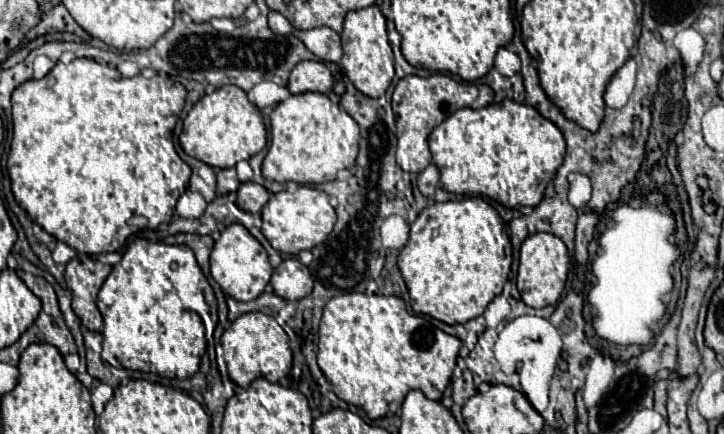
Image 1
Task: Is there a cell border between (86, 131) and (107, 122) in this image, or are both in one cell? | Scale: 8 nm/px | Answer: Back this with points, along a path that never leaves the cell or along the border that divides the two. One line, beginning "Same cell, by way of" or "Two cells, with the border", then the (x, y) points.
Same cell, by way of (88, 125)

